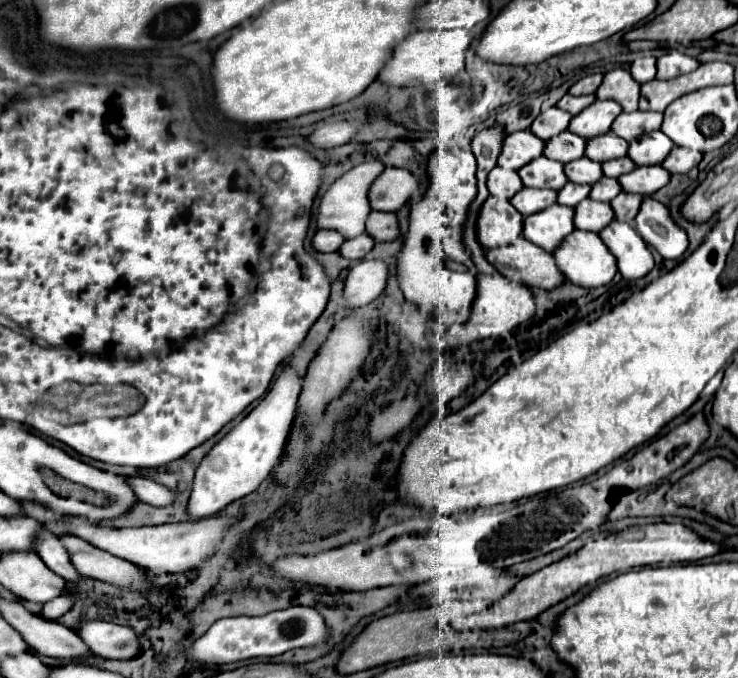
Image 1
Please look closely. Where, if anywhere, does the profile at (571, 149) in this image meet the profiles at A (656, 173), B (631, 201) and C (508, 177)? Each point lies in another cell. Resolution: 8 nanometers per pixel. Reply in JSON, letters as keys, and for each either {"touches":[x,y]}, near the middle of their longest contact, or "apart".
{"A":"apart","B":"apart","C":"apart"}

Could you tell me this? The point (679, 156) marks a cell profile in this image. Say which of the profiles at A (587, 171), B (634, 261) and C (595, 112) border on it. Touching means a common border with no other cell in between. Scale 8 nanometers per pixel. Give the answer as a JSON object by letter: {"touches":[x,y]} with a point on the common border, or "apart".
{"A":"apart","B":"apart","C":"apart"}

